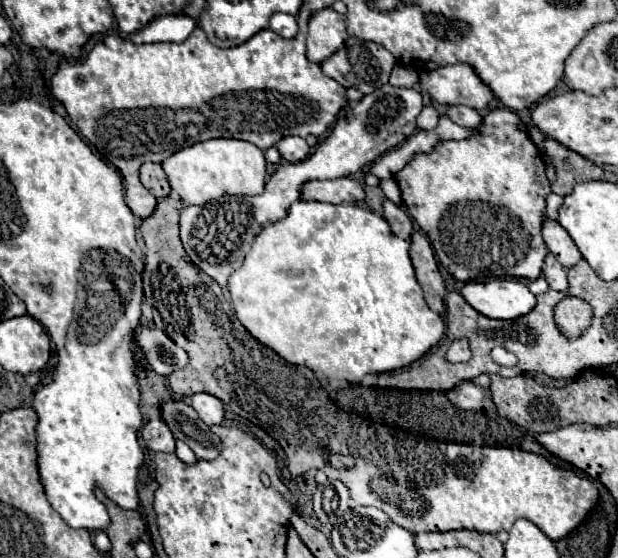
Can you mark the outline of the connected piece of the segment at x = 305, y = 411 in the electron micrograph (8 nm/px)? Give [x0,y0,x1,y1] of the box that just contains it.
[141,197,599,541]

